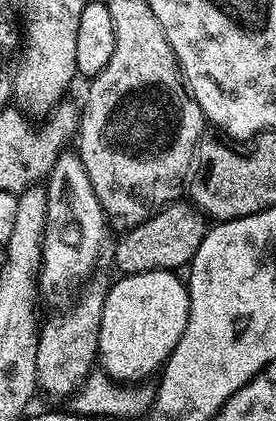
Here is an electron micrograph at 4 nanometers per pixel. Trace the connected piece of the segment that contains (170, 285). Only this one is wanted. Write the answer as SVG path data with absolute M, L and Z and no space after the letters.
M140 271L108 288L102 309L99 364L118 381L155 376L178 345L188 320L188 288L176 271Z

